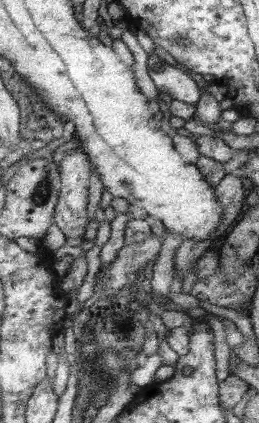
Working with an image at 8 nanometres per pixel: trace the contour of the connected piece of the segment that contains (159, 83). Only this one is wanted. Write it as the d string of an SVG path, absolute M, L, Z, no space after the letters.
M159 55L149 57L148 68L157 89L163 94L166 93L174 99L196 105L205 97L203 89L189 73L185 73L175 65L170 65Z

